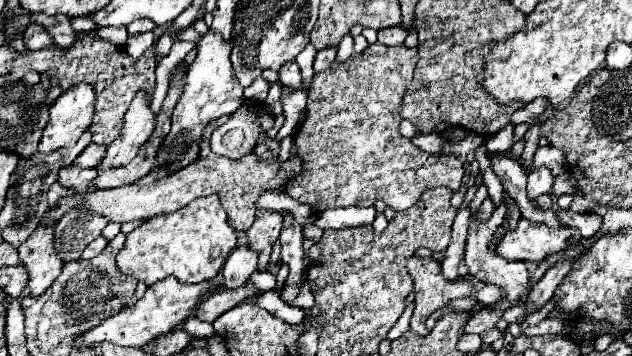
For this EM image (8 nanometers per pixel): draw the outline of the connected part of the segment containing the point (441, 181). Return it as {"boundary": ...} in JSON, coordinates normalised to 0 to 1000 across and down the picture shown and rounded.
{"boundary":[[[597,118],[574,152],[559,152],[549,174],[530,174],[524,191],[498,208],[489,247],[483,343],[467,371],[473,438],[454,449],[448,466],[438,449],[410,449],[400,427],[384,449],[359,449],[334,427],[328,444],[312,444],[296,472],[233,522],[210,517],[100,556],[74,590],[68,629],[90,629],[103,596],[131,579],[172,624],[195,629],[258,607],[296,579],[309,556],[345,545],[364,632],[378,652],[391,652],[403,612],[403,567],[419,534],[454,539],[460,556],[489,573],[498,601],[536,579],[590,579],[593,562],[609,562],[622,590],[644,590],[679,528],[707,522],[726,539],[733,517],[726,438],[676,433],[631,376],[631,303],[653,225],[660,169],[660,135],[616,135]]]}

